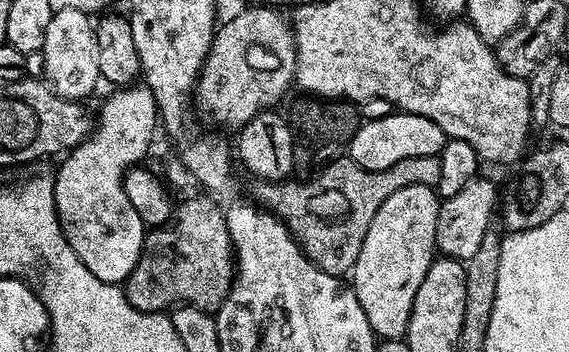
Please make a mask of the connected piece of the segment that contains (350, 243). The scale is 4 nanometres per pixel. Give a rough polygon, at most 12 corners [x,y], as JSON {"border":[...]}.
{"border":[[438,157],[256,184],[258,204],[321,271],[342,278],[381,203],[438,186]]}

